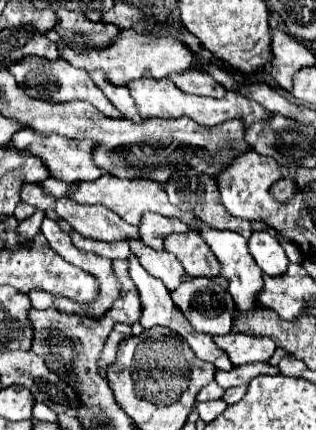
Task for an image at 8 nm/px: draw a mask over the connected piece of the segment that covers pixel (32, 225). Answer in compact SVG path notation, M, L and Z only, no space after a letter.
M37 210L37 213L33 215L33 217L29 217L29 219L25 219L25 221L21 221L21 225L19 225L19 241L21 239L27 239L27 237L35 237L37 235L37 231L39 231L39 225L41 225L41 221L45 219L46 214L41 210Z

